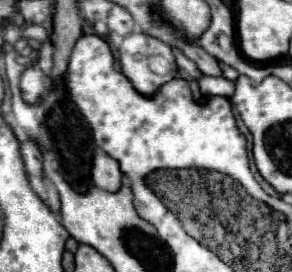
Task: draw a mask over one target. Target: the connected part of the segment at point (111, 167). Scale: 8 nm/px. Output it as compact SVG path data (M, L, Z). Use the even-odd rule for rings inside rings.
M96 154L94 166L92 166L92 180L102 190L108 190L108 192L120 190L122 186L120 164L108 154Z

